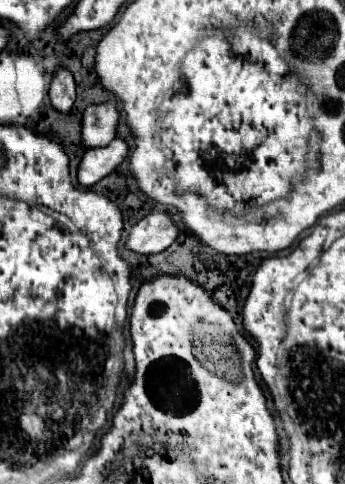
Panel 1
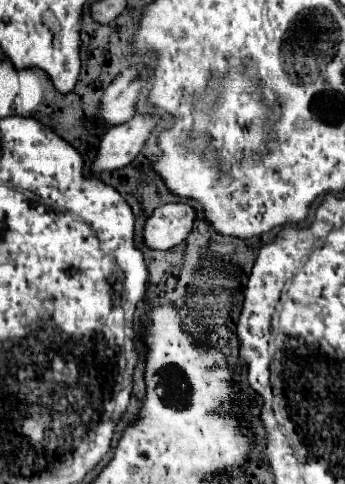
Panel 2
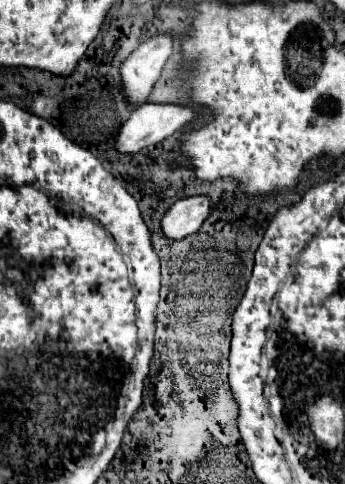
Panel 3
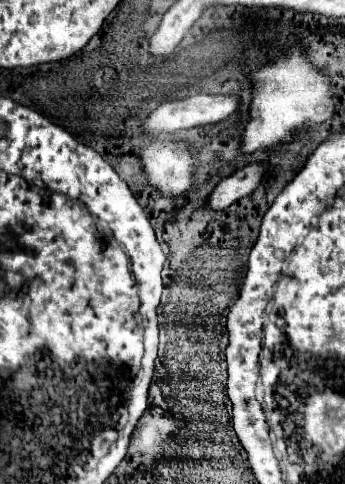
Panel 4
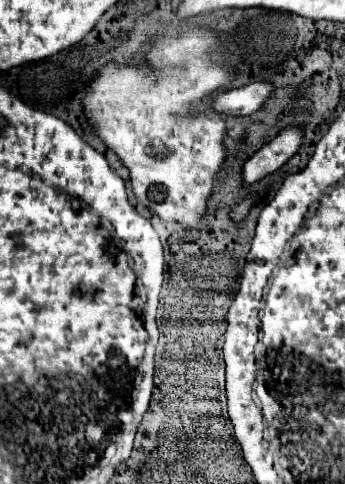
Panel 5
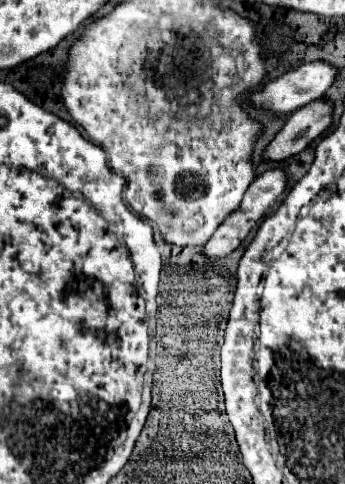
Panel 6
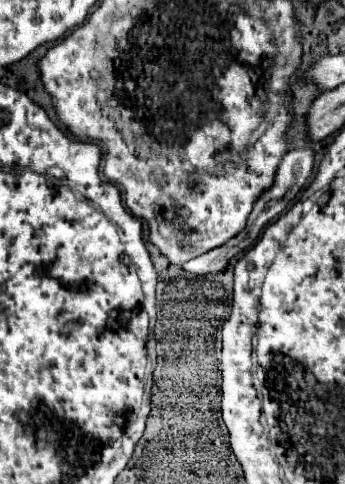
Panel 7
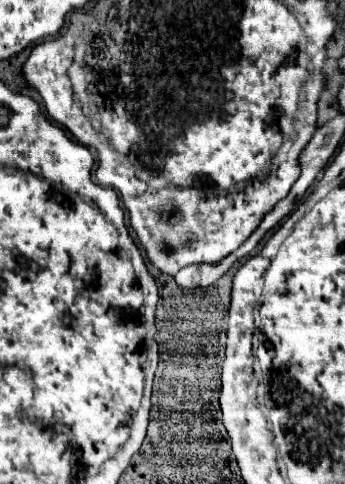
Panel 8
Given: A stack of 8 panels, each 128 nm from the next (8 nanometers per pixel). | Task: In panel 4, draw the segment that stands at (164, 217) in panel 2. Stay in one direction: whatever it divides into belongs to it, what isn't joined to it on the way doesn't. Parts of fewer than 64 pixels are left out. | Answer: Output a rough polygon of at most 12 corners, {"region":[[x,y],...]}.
{"region":[[248,164],[224,178],[208,196],[220,212],[248,196],[266,164]]}

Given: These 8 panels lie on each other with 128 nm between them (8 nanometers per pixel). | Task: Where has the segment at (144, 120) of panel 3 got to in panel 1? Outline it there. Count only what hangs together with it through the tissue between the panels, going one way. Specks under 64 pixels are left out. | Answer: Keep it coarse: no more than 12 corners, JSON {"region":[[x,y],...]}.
{"region":[[114,138],[88,150],[78,166],[80,186],[94,186],[124,162],[128,146]]}

